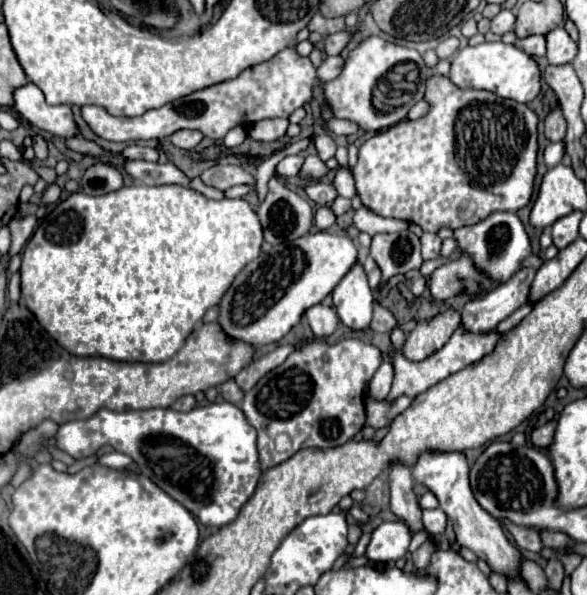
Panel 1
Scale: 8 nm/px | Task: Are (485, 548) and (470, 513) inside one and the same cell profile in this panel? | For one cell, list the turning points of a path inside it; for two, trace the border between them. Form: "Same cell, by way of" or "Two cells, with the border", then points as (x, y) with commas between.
Same cell, by way of (479, 540)

